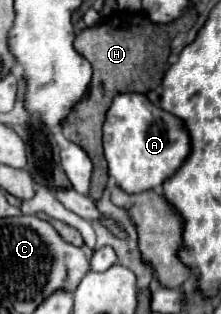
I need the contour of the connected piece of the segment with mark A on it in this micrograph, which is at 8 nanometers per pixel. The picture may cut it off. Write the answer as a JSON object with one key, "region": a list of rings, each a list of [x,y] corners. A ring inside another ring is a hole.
{"region":[[[120,93],[114,97],[104,123],[104,157],[110,177],[126,193],[160,187],[188,159],[190,149],[190,133],[182,119],[160,109],[142,93]]]}

